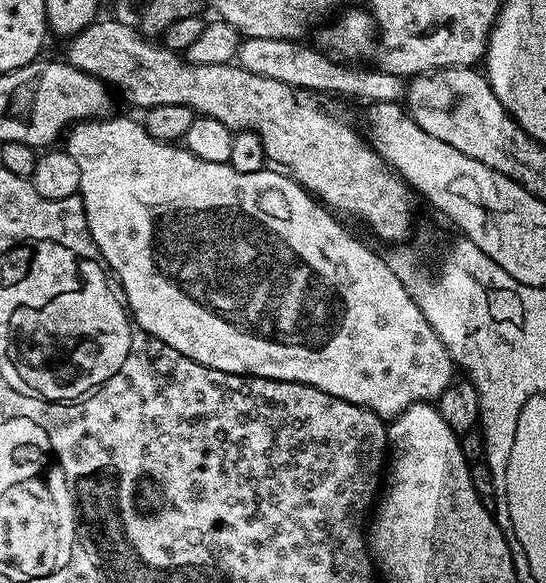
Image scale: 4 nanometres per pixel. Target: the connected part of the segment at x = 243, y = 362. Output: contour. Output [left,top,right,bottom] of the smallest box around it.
[67,116,455,418]

